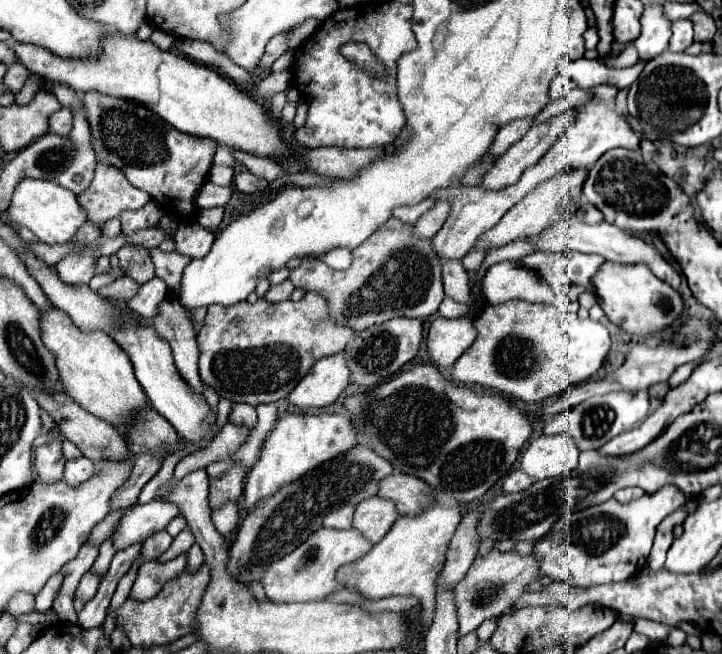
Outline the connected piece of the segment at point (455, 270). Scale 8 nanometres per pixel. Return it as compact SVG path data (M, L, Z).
M446 260L442 268L442 280L444 280L444 292L456 302L468 304L470 298L470 280L460 260Z

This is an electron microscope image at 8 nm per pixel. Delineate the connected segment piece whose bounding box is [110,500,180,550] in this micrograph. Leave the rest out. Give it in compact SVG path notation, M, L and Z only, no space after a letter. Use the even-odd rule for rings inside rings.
M164 500L134 504L124 512L120 522L114 526L114 532L110 536L114 542L114 548L124 550L132 544L144 542L154 532L164 530L174 516L180 516L180 510L176 508L176 504L164 502Z

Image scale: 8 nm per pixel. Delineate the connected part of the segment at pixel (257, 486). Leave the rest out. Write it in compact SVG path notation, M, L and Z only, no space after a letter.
M286 414L280 416L272 428L272 432L266 436L260 458L248 472L244 480L244 502L246 512L250 512L258 498L272 496L282 488L282 484L298 480L302 474L314 470L322 462L336 458L338 454L348 452L352 446L356 446L352 424L346 416L340 414Z

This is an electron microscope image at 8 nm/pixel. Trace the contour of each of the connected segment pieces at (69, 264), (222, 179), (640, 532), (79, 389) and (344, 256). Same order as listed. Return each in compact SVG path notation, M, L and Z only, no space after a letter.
M86 250L86 252L72 252L66 258L62 258L56 264L56 272L58 278L64 284L70 286L78 286L78 284L88 284L90 278L94 276L94 266L96 266L96 256L92 254L94 250Z
M214 166L210 170L210 180L214 180L216 185L226 186L231 184L234 178L234 168L227 166Z
M664 486L658 492L644 494L640 500L626 506L612 498L604 504L562 516L546 536L534 542L532 556L538 562L538 576L548 576L570 584L572 588L616 584L636 576L646 564L656 526L684 502L686 496L678 488Z
M56 308L44 312L40 324L46 348L56 354L56 366L66 394L82 404L84 410L110 422L112 426L118 426L126 420L126 416L130 416L130 412L134 412L134 408L142 408L142 404L148 406L146 392L142 392L142 386L134 376L130 358L116 342L110 340L106 332L82 332L70 316L66 316L66 312Z
M334 248L334 252L328 252L324 256L324 262L330 266L330 268L336 268L336 270L346 270L352 262L352 254L348 248Z

